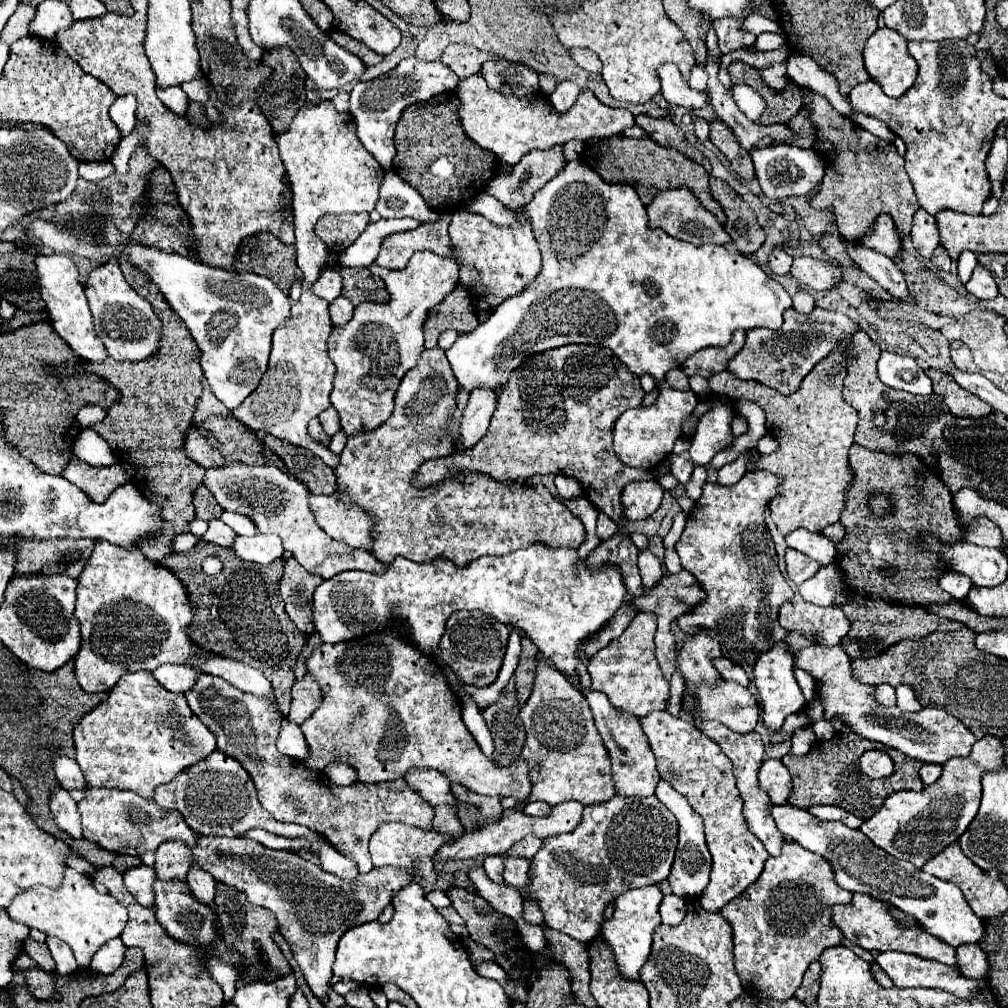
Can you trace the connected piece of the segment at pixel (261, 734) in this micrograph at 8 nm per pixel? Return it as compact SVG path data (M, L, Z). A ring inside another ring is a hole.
M202 673L192 691L186 693L192 713L214 733L218 751L234 757L250 773L258 801L278 821L306 825L312 831L324 835L336 851L354 859L359 873L368 873L374 866L368 845L374 829L386 821L400 821L418 829L432 831L434 811L418 793L414 793L404 779L384 783L352 783L340 787L326 775L306 769L302 761L290 759L276 749L276 737L280 729L280 715L268 705L266 699L252 693L242 693L228 681Z

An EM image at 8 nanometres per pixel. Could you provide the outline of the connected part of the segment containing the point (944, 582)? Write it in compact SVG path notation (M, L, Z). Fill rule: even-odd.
M948 571L942 575L940 579L940 587L950 593L952 597L956 599L964 599L966 593L972 589L972 581L964 577L964 573L954 573L954 571Z

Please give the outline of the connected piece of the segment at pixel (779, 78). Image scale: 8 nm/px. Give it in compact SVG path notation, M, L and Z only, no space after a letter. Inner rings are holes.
M786 61L762 69L762 77L766 79L766 83L772 89L784 89L784 85L786 85Z

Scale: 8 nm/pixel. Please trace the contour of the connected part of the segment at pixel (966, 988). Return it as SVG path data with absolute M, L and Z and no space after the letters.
M886 951L886 953L880 953L876 957L876 963L886 971L886 975L894 981L894 985L902 987L902 989L906 989L906 987L930 987L930 989L950 991L960 999L972 999L980 989L986 987L984 983L976 983L976 981L962 977L962 973L956 967L942 965L940 961L930 961L930 959L924 959L918 955L910 955L910 953L906 955L900 951Z

